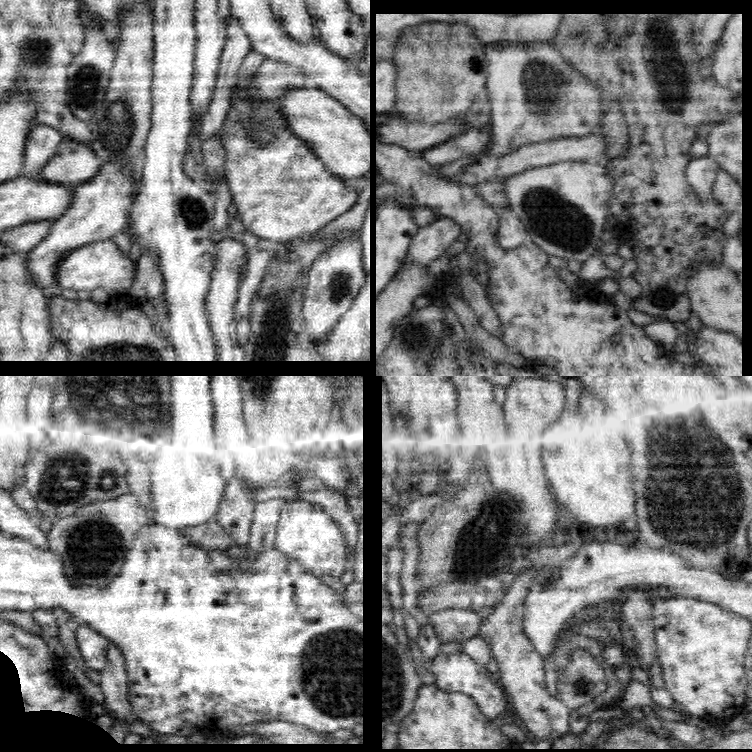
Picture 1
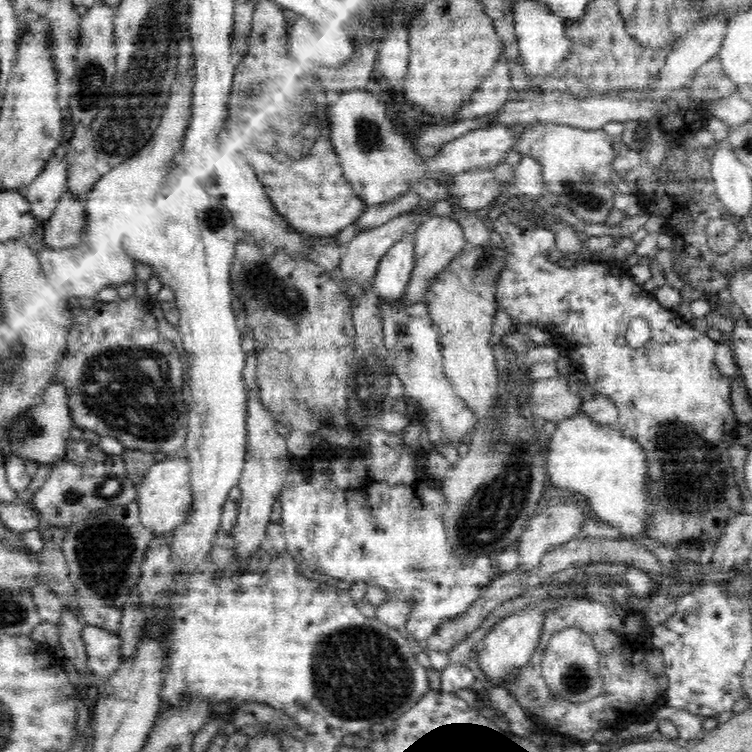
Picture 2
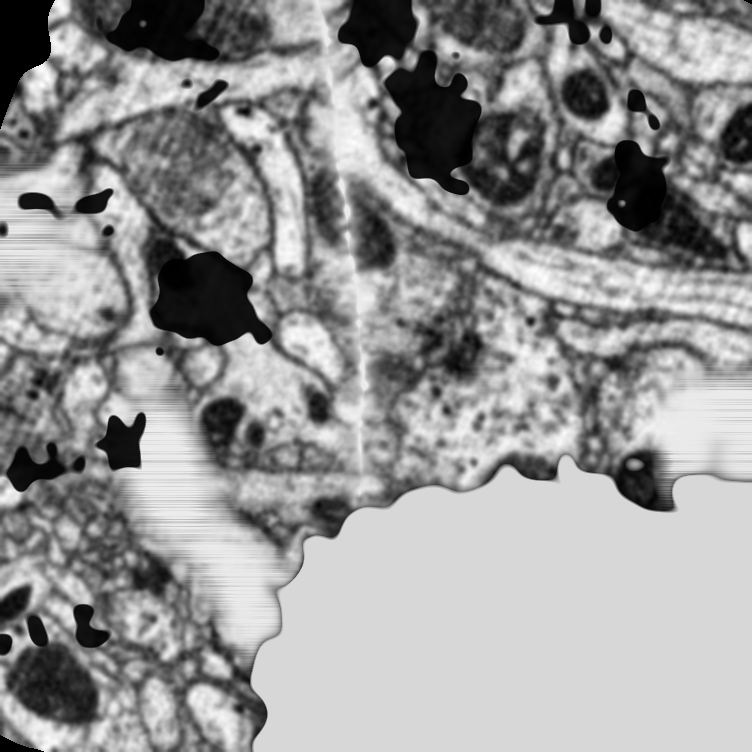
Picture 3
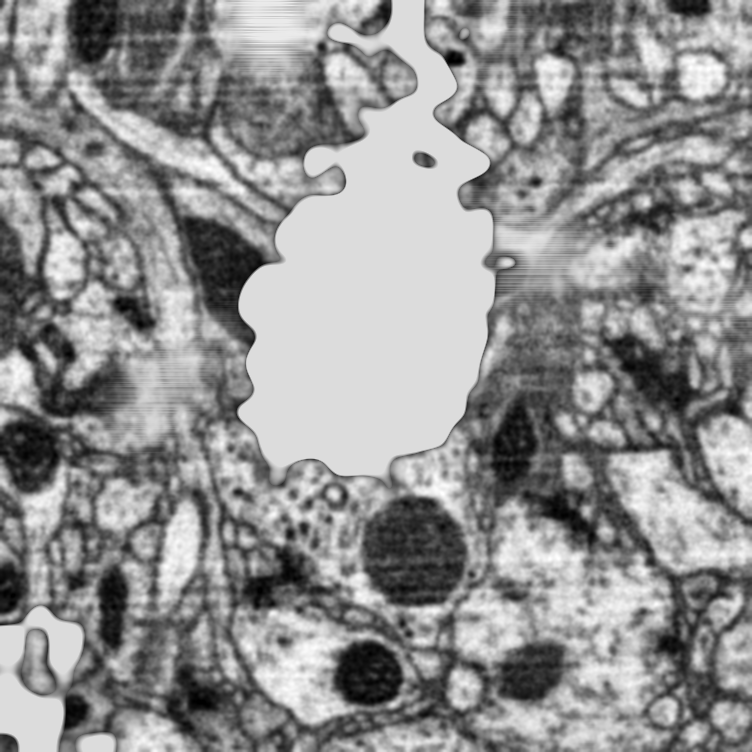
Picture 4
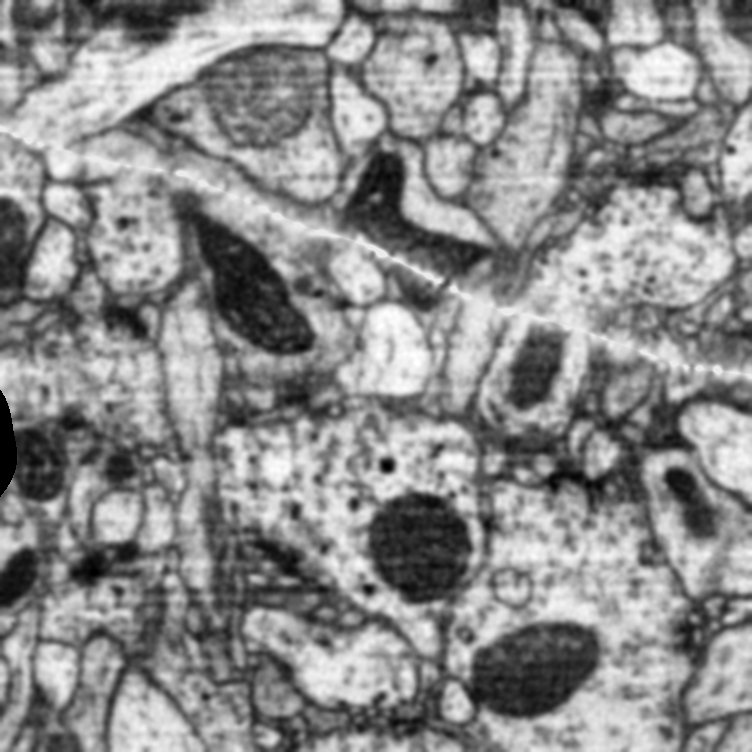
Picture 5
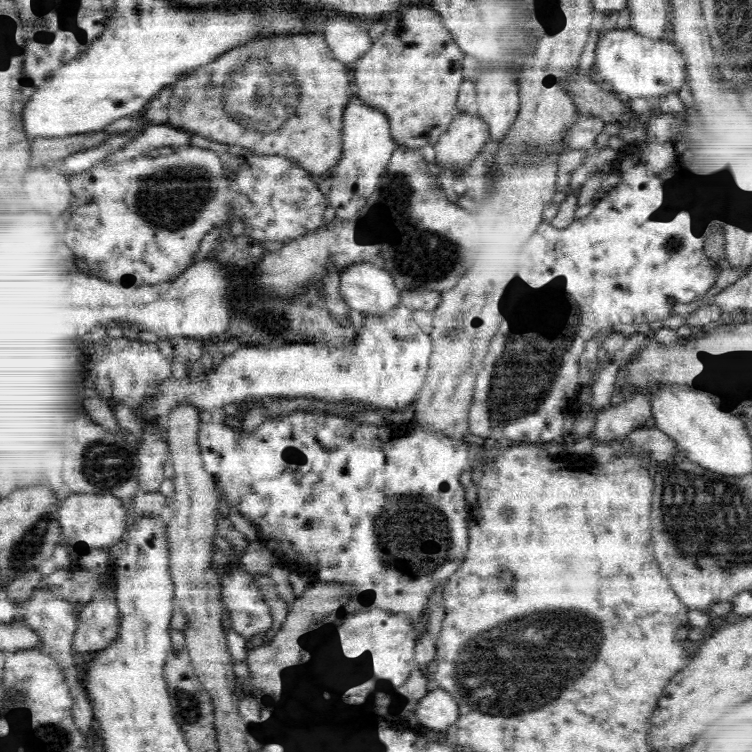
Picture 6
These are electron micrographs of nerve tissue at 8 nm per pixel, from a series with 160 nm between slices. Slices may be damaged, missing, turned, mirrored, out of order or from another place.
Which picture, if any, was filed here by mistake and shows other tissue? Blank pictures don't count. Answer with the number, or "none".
none

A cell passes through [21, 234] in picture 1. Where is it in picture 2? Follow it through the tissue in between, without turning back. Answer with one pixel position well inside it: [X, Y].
[70, 219]

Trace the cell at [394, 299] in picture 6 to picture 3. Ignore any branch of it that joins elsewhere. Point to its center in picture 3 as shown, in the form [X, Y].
[250, 127]

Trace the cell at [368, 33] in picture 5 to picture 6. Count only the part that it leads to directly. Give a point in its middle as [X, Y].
[347, 42]

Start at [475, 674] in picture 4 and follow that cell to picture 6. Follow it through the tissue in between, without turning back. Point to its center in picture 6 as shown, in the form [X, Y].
[438, 712]

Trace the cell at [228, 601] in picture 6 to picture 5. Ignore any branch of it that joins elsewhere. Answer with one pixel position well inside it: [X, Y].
[371, 667]

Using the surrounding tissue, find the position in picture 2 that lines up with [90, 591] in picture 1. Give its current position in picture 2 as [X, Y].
[103, 594]

